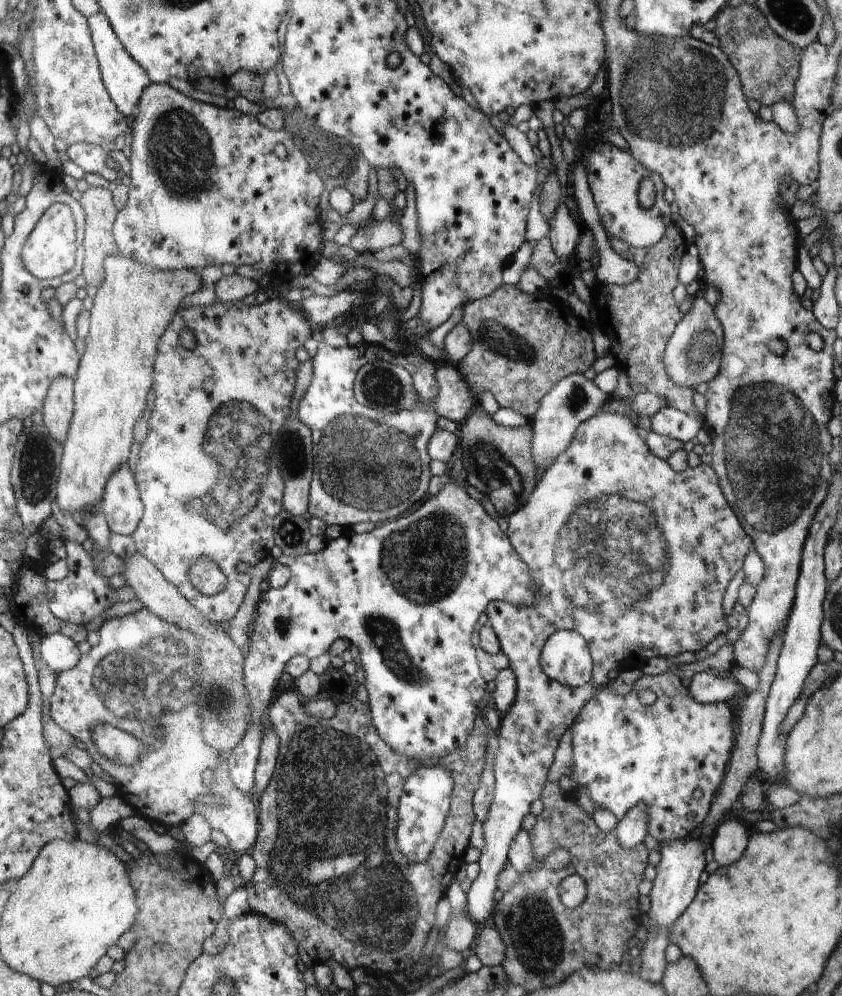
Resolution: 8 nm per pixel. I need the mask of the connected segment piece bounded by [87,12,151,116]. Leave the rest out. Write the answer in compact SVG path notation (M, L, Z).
M104 12L88 17L87 23L91 28L91 37L94 38L95 54L100 56L99 68L104 68L103 84L108 84L107 92L110 94L111 100L118 106L119 112L123 116L130 116L134 106L139 104L138 100L141 100L142 92L146 91L151 82L142 66L139 66L137 62L130 58L114 30L112 30L108 16Z

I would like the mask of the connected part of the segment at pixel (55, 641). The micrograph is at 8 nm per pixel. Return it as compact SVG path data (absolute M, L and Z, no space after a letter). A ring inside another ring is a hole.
M66 634L44 636L39 642L41 661L56 674L71 670L79 664L78 646Z

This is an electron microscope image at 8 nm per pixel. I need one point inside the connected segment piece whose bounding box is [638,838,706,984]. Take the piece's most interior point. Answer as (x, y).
(676, 885)

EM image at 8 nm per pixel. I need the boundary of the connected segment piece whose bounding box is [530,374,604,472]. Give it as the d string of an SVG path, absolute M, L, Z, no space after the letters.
M583 374L566 376L563 380L548 392L547 396L540 402L538 410L531 417L532 427L532 460L537 470L543 469L546 472L556 462L560 455L571 446L576 438L576 432L581 424L602 411L604 392L587 380Z

